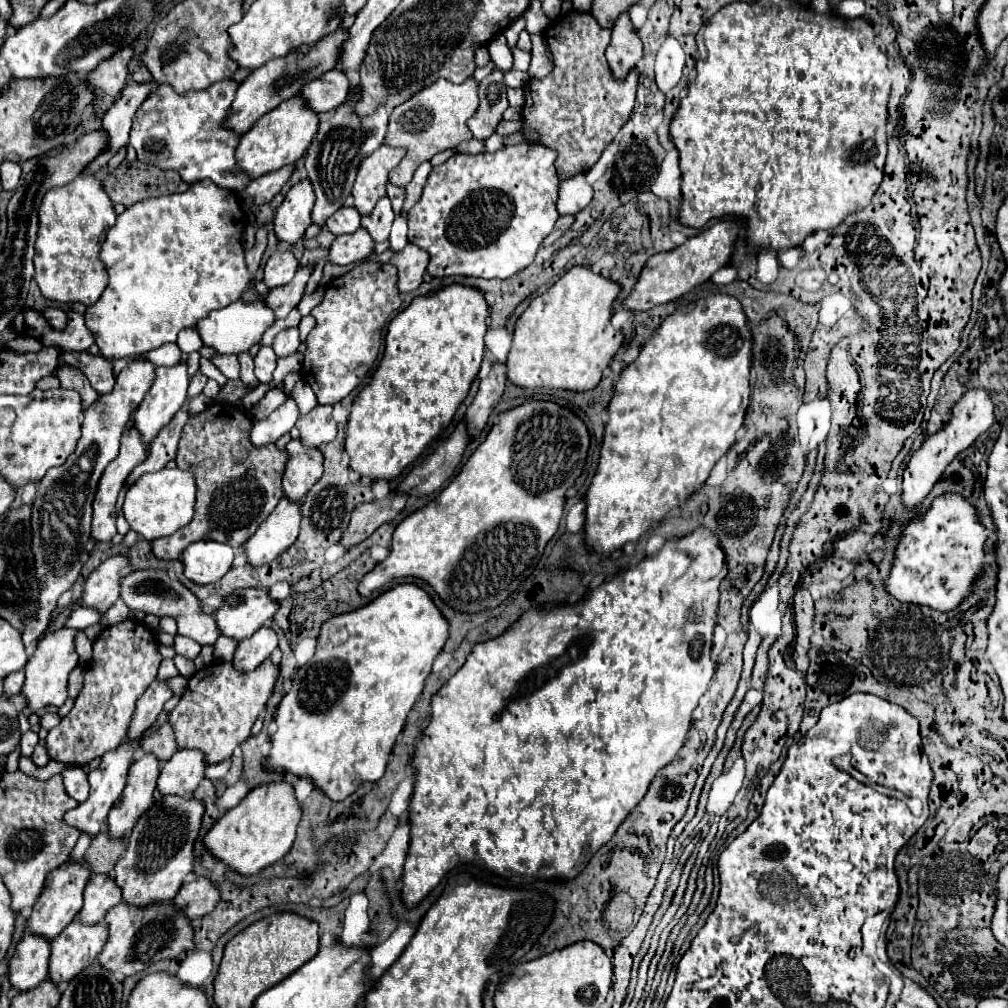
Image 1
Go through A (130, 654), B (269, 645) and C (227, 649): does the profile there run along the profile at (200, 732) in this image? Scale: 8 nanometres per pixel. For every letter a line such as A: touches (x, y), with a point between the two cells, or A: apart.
A: apart
B: touches (248, 671)
C: touches (222, 661)

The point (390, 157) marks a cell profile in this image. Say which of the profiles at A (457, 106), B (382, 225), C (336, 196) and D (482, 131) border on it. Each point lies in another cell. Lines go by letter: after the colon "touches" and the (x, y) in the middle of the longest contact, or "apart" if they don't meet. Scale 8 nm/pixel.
A: touches (400, 159)
B: touches (374, 207)
C: touches (358, 167)
D: apart

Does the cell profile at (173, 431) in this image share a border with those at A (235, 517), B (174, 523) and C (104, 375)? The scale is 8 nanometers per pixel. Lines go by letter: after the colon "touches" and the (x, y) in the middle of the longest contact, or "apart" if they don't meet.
A: touches (182, 427)
B: touches (146, 473)
C: apart

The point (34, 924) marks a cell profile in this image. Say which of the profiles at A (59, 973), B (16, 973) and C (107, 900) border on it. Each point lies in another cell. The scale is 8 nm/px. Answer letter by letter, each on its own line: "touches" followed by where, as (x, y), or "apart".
A: touches (62, 929)
B: touches (38, 936)
C: touches (83, 896)

